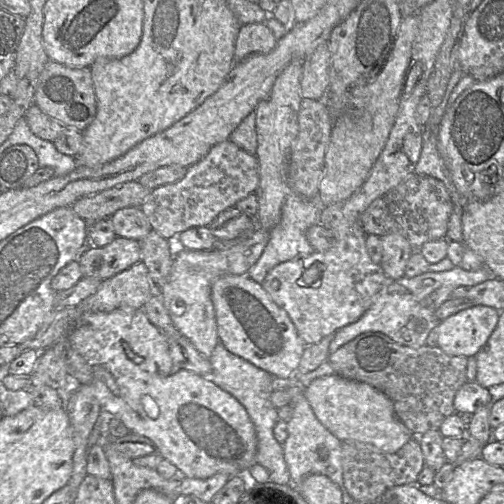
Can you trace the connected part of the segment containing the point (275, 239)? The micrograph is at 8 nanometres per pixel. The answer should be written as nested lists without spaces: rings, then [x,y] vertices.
[[[289,191],[282,206],[281,219],[270,231],[264,251],[257,262],[249,269],[248,277],[261,284],[269,271],[278,264],[311,255],[315,250],[306,238],[306,231],[309,227],[320,224],[322,208],[319,194],[315,199],[304,199],[295,192]]]

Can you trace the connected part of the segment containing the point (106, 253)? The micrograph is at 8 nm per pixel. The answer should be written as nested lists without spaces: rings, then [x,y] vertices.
[[[116,236],[104,247],[87,246],[78,259],[84,278],[106,280],[141,261],[141,244]]]

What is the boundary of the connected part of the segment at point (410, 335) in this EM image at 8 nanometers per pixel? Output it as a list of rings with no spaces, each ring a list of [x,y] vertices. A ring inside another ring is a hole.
[[[460,266],[441,272],[427,271],[421,275],[408,278],[388,279],[374,297],[366,312],[355,322],[337,330],[329,345],[329,354],[365,332],[380,332],[397,344],[408,347],[426,345],[429,332],[441,322],[436,310],[448,299],[451,292],[459,286],[472,287],[486,280],[496,278],[491,271],[482,266],[476,271],[467,271]]]

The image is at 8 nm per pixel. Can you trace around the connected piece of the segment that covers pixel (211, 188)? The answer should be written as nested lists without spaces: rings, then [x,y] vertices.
[[[229,139],[214,145],[197,163],[187,168],[180,181],[160,186],[140,207],[151,227],[165,239],[192,227],[209,226],[224,210],[255,193],[260,181],[256,155],[251,155]]]

